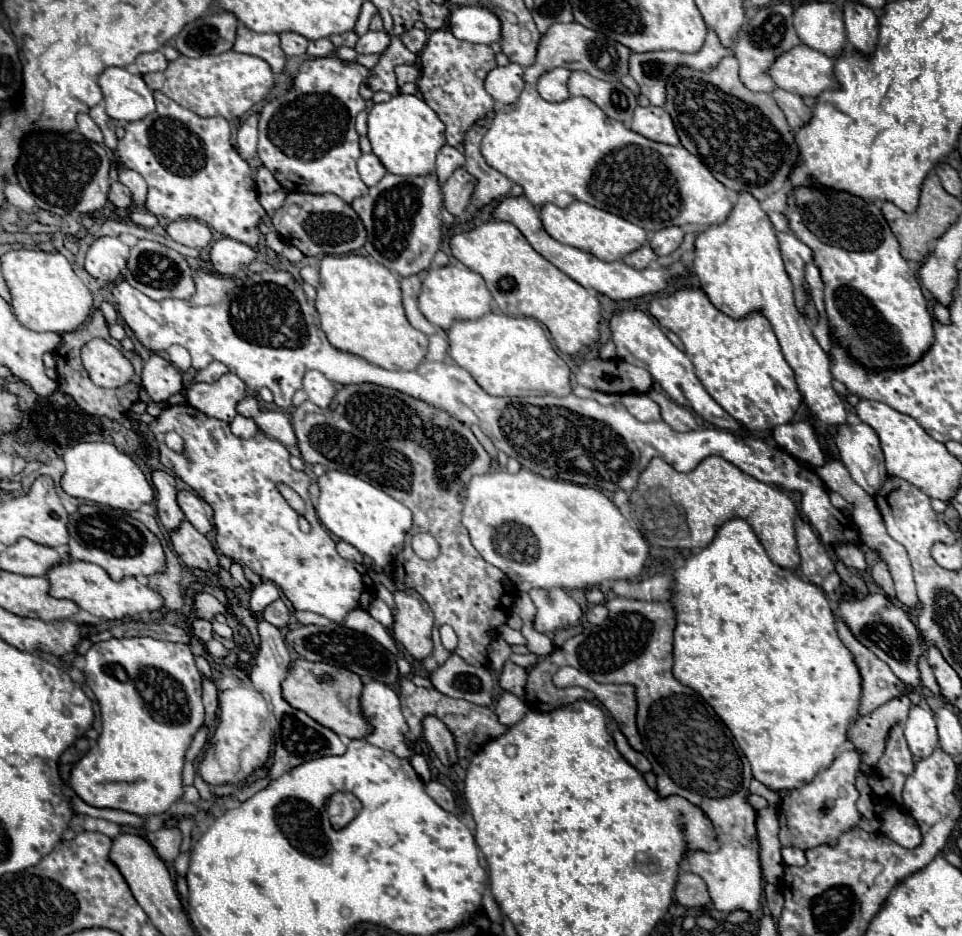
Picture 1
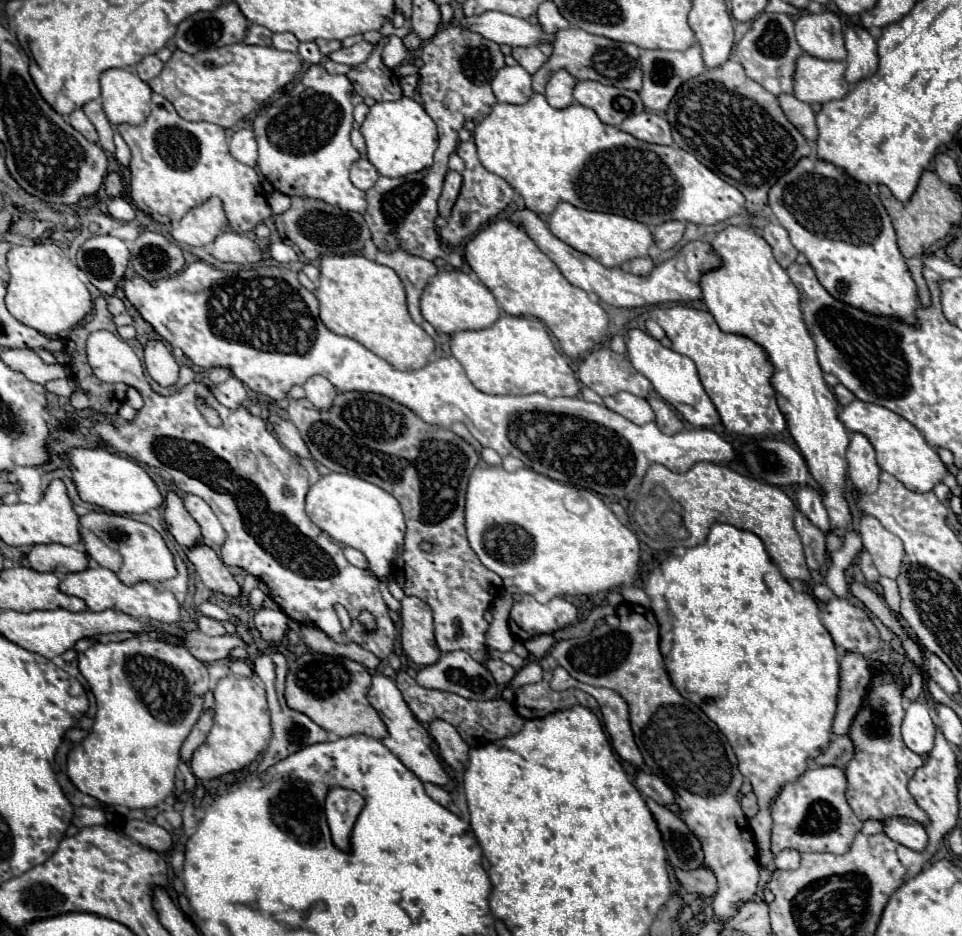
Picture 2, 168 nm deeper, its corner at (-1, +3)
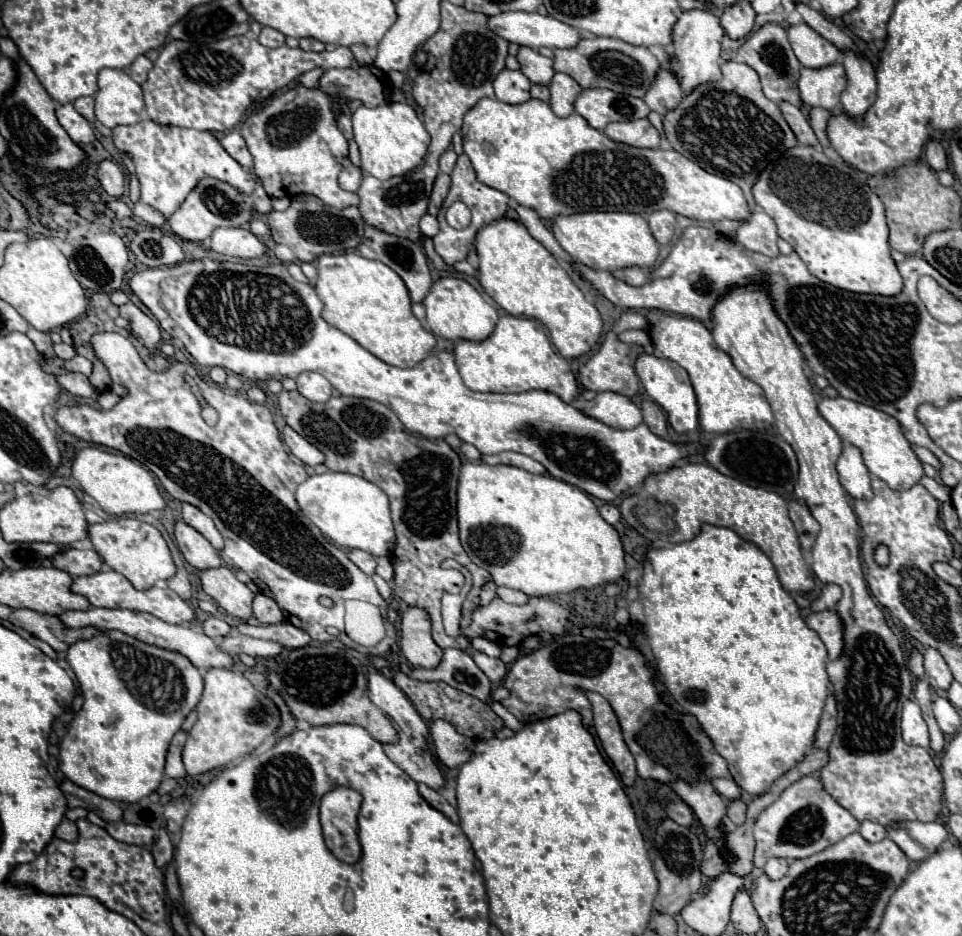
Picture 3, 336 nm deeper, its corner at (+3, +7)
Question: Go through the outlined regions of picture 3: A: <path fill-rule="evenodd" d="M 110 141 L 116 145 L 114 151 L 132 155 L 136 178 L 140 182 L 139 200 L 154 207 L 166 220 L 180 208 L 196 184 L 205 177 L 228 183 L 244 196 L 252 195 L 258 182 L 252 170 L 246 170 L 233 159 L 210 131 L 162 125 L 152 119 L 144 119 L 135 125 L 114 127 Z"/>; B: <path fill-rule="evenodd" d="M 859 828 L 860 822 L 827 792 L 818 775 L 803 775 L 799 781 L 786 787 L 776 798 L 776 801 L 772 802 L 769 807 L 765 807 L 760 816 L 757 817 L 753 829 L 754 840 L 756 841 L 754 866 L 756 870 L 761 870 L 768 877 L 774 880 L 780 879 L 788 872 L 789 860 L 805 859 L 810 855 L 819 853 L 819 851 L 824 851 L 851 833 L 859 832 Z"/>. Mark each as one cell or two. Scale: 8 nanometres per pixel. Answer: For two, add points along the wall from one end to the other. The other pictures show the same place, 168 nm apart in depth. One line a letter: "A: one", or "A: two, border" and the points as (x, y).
A: one
B: two, border (788, 860), (772, 856), (761, 870)

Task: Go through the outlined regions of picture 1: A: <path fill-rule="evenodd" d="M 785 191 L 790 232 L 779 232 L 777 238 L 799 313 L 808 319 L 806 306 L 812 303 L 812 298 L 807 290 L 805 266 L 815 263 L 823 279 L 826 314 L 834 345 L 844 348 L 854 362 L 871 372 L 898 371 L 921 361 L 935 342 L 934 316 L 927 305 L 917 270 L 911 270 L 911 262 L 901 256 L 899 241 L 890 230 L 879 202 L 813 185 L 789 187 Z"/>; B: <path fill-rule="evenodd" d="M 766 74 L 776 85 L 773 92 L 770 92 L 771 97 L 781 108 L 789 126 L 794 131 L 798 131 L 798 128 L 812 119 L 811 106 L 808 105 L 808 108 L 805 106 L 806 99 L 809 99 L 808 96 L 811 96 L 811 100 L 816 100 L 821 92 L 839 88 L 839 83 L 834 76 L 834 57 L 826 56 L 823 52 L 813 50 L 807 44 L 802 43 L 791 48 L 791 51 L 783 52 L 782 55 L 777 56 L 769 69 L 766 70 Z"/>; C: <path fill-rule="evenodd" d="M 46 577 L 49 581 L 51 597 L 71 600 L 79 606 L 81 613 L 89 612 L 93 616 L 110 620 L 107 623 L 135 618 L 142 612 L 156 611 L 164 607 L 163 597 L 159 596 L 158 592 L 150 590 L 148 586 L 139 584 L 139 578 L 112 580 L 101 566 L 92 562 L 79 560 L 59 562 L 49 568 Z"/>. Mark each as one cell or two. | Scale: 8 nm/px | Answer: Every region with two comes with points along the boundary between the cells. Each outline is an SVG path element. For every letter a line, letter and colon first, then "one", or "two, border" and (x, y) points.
A: two, border (790, 232), (810, 249), (814, 262)
B: two, border (776, 87), (781, 87), (806, 98)
C: one

